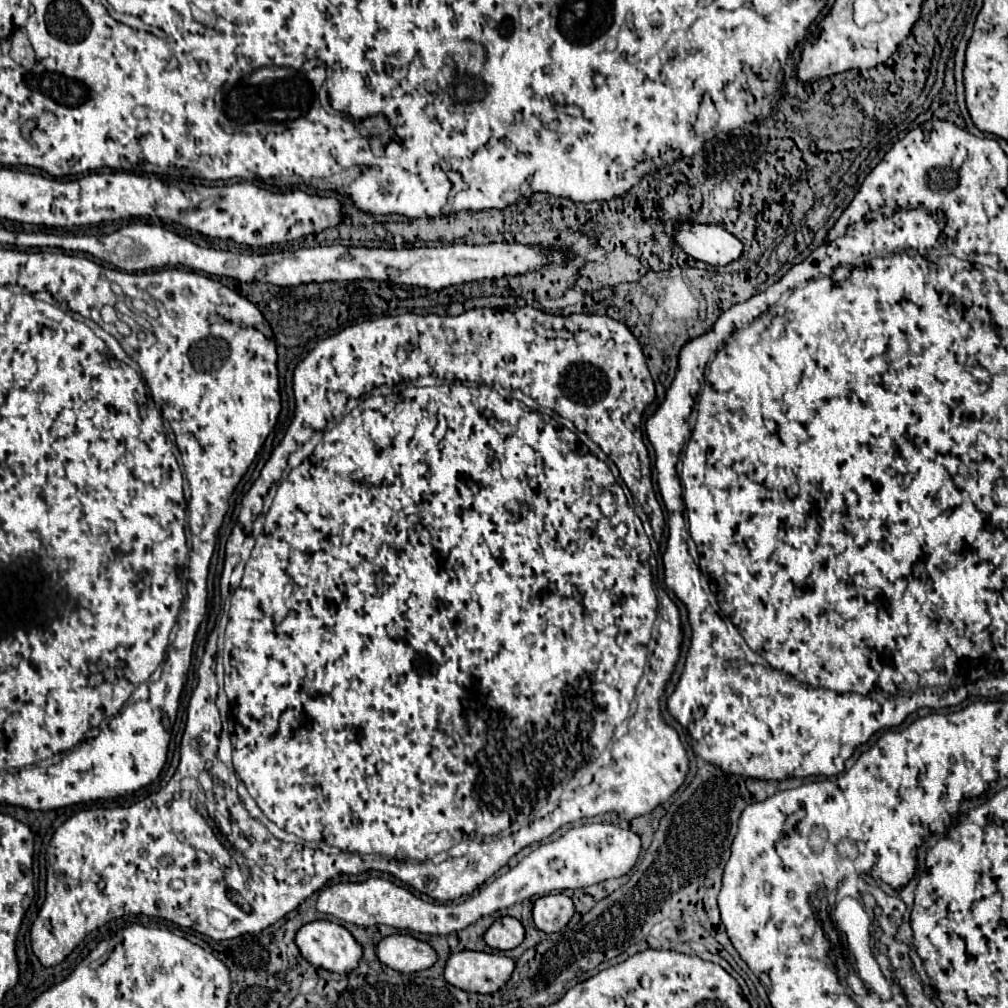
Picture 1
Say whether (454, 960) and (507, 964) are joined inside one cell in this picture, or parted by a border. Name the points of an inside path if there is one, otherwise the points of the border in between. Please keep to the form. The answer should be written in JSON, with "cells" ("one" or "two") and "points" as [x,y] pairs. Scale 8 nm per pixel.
{"cells":"one","points":[[480,957]]}

